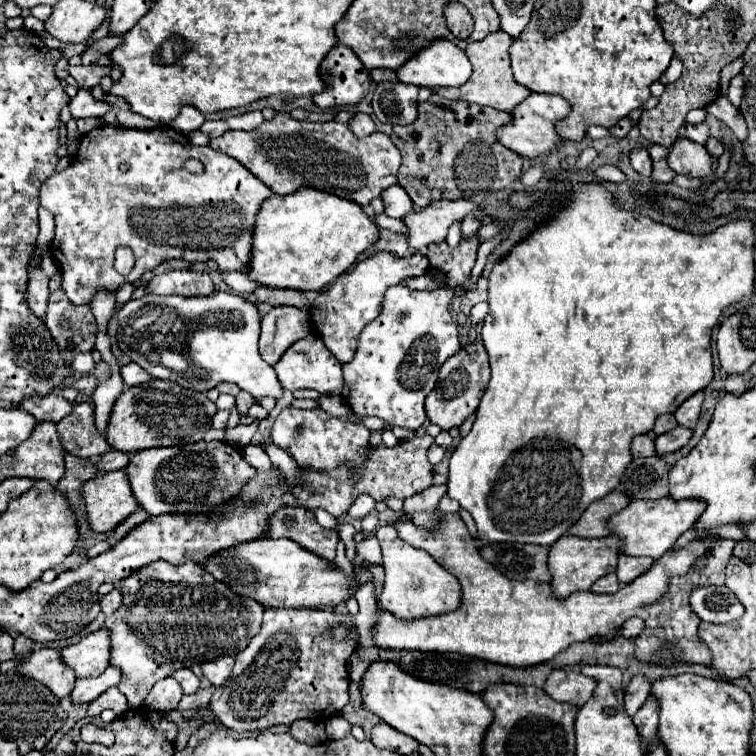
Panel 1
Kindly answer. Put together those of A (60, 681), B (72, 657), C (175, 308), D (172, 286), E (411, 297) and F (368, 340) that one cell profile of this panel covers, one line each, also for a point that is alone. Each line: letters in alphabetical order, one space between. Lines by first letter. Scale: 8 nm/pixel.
A
B
C
D
E F

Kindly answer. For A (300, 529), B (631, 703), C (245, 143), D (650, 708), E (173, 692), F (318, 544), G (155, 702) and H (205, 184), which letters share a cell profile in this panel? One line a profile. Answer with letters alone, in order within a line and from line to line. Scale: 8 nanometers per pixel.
A F
B
C
D
E G
H

